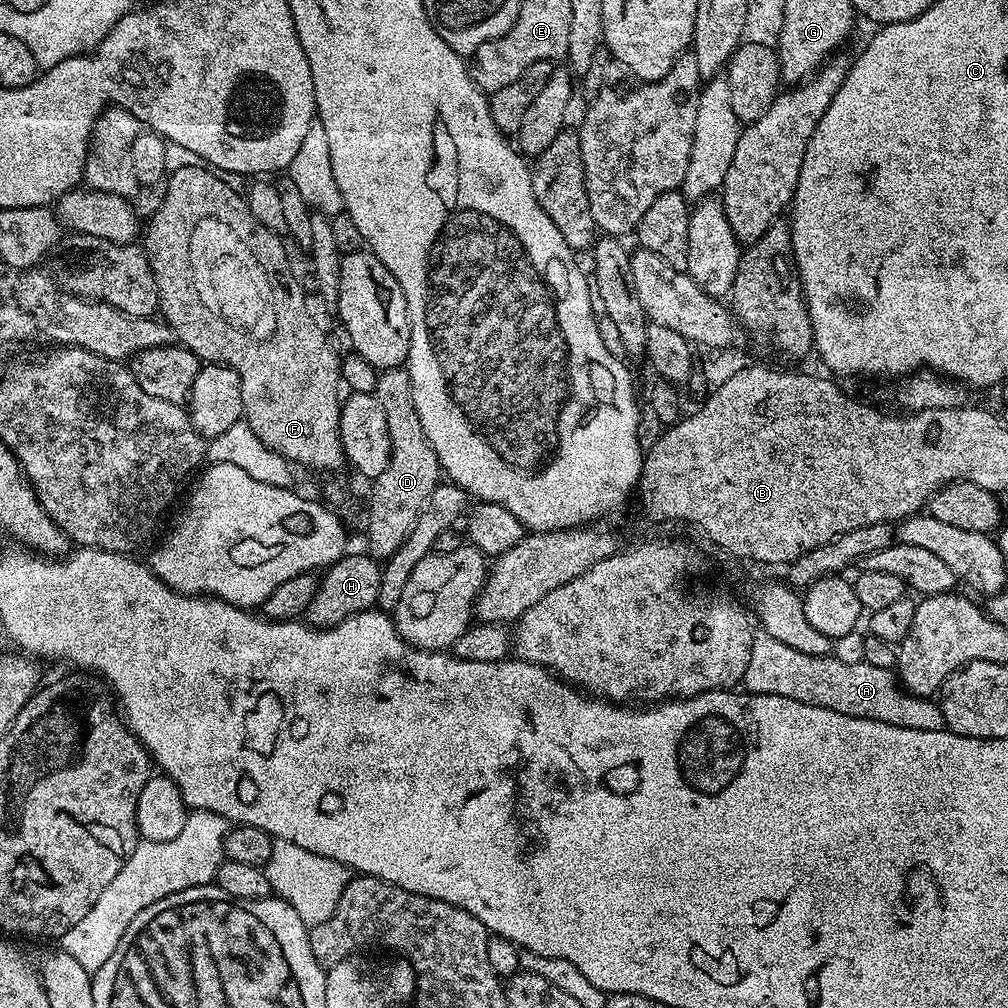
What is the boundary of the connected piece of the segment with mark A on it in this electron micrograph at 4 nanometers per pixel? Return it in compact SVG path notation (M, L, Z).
M760 630L752 637L750 646L750 663L746 666L746 674L742 681L749 692L758 694L778 694L782 698L794 698L798 702L806 702L810 706L822 706L826 710L834 710L838 714L850 714L854 718L870 718L878 722L890 722L890 726L906 726L910 730L945 730L944 715L939 703L926 696L915 696L900 683L895 671L882 666L869 664L847 664L838 662L833 656L811 656L802 654L802 650L794 650L794 646L786 646L786 642L778 642L778 638L770 638Z

